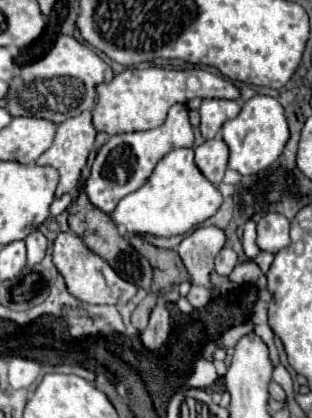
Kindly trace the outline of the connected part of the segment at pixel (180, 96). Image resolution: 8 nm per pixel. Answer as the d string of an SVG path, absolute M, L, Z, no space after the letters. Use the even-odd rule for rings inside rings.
M159 67L125 69L123 73L115 75L109 85L107 83L99 85L97 93L99 99L93 109L93 125L97 131L105 131L107 135L155 129L165 121L171 105L187 103L193 97L201 97L201 99L217 97L217 99L241 101L241 93L231 81L203 69L185 69L185 71L159 69ZM191 81L197 81L197 85L193 87Z

